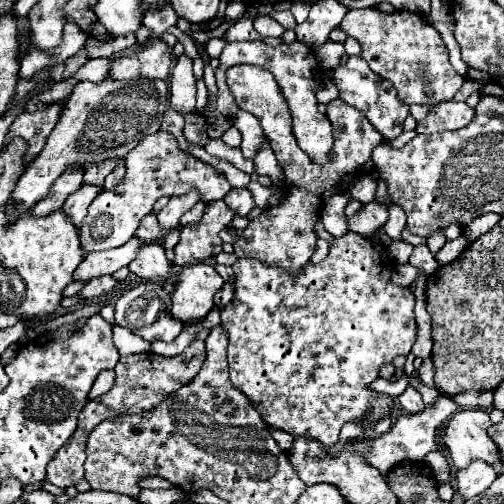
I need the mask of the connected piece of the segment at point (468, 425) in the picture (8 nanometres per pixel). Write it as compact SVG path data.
M461 410L449 420L443 440L455 468L467 468L473 460L501 464L501 452L487 434L489 426L491 420L485 410Z

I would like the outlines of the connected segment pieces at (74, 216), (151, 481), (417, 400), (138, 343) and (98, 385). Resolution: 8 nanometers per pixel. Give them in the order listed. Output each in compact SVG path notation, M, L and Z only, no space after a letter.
M83 184L77 192L73 192L73 196L69 196L69 200L65 200L63 212L67 214L67 218L69 218L77 228L81 228L81 222L83 222L85 216L87 216L89 204L93 202L93 198L95 198L99 192L101 192L99 188Z
M153 476L153 478L145 478L141 484L139 484L141 488L159 488L159 490L169 490L169 488L173 488L173 484L169 482L169 480L165 480L165 478L161 478L161 476Z
M409 386L409 388L399 396L399 402L401 402L401 406L403 406L409 414L417 414L417 412L421 412L421 410L425 408L421 394L419 394L413 386Z
M117 324L113 326L113 340L115 340L115 346L119 348L121 356L135 354L135 352L153 352L153 348L147 340L143 340L141 336L137 336L131 330L125 330Z
M101 372L101 374L97 376L91 392L89 392L89 400L97 398L97 396L101 396L101 394L105 394L105 392L109 392L109 388L113 386L113 378L115 378L113 372Z

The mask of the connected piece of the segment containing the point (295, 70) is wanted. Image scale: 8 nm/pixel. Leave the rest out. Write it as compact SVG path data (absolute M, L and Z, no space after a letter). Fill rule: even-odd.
M299 40L293 42L293 44L279 44L279 46L267 46L263 42L231 42L223 48L221 56L219 56L221 64L217 68L217 102L215 102L215 108L227 116L227 118L233 118L237 114L237 104L235 104L235 98L233 94L229 92L227 84L225 84L225 72L229 66L235 66L235 64L259 64L263 68L267 68L277 84L283 88L283 94L287 98L287 104L291 108L291 116L293 116L293 134L299 142L299 148L315 162L315 164L329 164L331 160L331 150L333 150L333 132L331 132L331 122L325 114L321 114L317 110L317 90L321 86L321 70L319 70L319 64L317 64L317 58L315 58L315 52L307 46L307 44L301 44Z

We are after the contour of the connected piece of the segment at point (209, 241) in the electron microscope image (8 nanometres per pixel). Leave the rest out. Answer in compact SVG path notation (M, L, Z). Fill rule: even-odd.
M223 200L207 204L201 222L183 226L179 244L175 246L173 264L183 268L185 264L205 262L205 260L215 258L221 252L219 250L221 248L219 232L225 226L229 226L233 216L235 216L235 212Z

